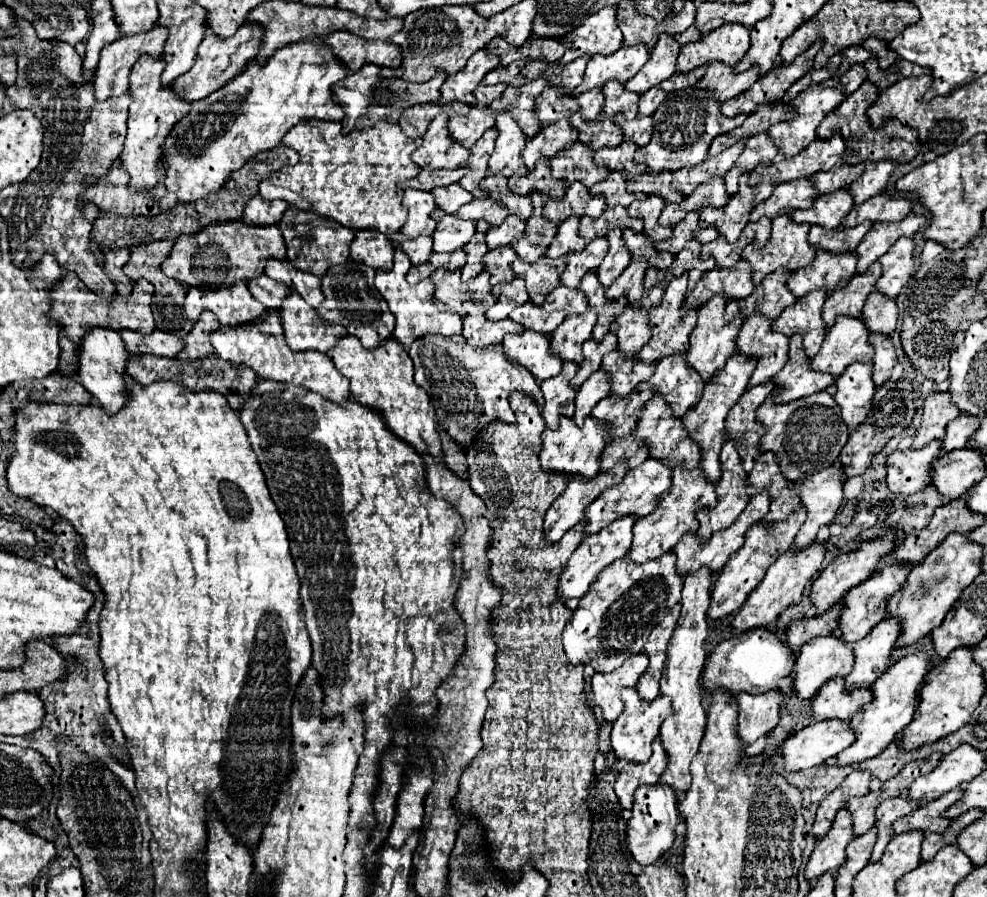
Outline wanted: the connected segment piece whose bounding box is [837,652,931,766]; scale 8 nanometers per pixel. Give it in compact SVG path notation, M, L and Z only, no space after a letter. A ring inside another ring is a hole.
M915 652L901 658L897 664L887 668L885 674L873 682L871 686L873 702L859 708L851 718L851 730L855 730L857 740L847 750L843 750L843 754L837 756L837 766L851 766L875 758L895 740L899 732L903 732L903 728L913 720L913 712L917 710L919 690L929 668L931 668L929 656L925 652Z

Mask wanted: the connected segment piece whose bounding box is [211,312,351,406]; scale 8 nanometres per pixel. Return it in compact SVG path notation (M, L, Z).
M267 312L263 316L263 322L255 322L255 326L223 326L215 334L211 334L211 342L213 342L215 354L221 360L231 362L235 366L249 366L255 370L255 374L261 380L299 384L309 392L319 394L325 400L331 400L341 406L351 398L349 380L339 374L339 370L333 366L333 362L325 354L319 354L315 350L291 352L291 348L283 338L279 312Z

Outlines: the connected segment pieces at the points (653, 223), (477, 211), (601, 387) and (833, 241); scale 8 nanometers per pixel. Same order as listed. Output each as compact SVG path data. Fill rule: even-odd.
M645 198L643 202L639 202L639 210L635 214L635 218L643 220L643 230L647 236L651 236L653 242L661 242L661 240L667 240L671 236L671 230L657 224L661 210L663 210L661 198Z
M483 198L483 200L473 200L471 204L461 206L455 216L463 218L463 220L485 220L489 222L489 226L499 226L503 224L503 220L507 218L507 210L503 210L503 206L499 206L495 200L491 198Z
M597 370L591 374L591 378L579 388L577 396L575 396L575 416L573 422L577 426L583 426L585 418L591 414L593 406L607 398L607 374L603 374L603 370Z
M863 222L863 226L855 226L855 230L823 230L821 226L811 226L807 240L817 250L841 254L855 250L869 228L871 226L867 226L867 222Z

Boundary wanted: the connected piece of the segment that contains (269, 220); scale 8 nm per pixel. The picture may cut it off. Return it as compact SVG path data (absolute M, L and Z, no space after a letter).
M255 196L245 206L243 222L249 226L273 226L279 224L287 210L285 202L263 202L263 198Z

